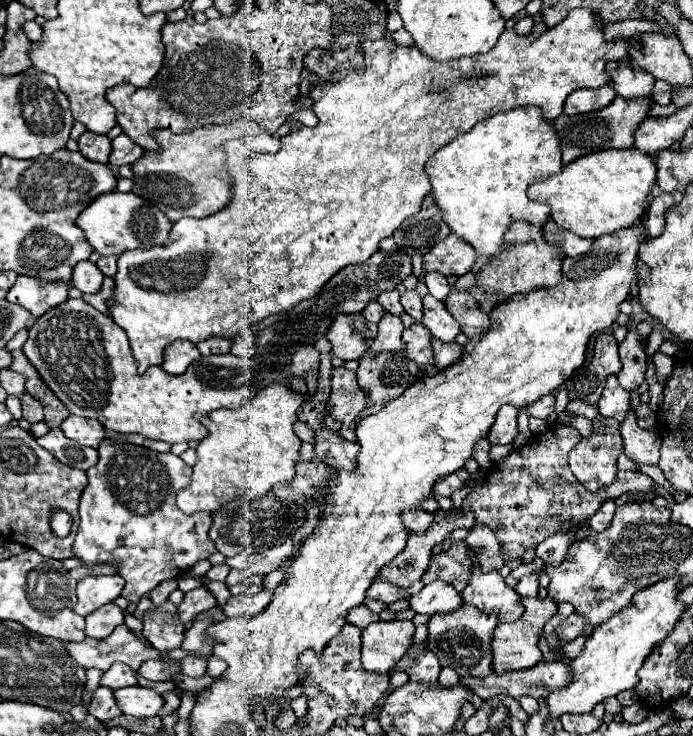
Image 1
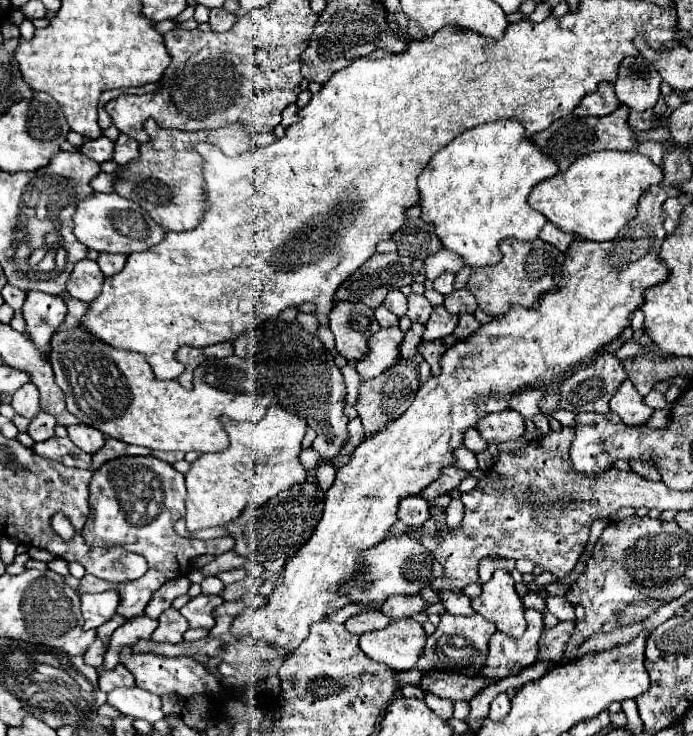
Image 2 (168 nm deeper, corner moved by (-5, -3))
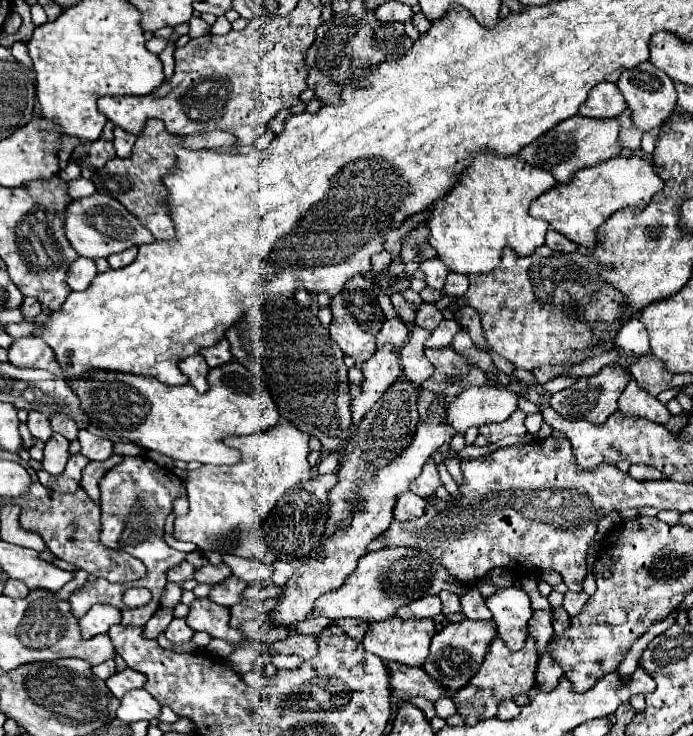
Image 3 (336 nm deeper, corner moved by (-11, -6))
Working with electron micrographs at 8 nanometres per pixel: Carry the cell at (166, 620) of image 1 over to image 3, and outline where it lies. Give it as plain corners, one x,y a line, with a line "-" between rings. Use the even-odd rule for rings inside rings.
172,619
172,623
168,625
168,629
164,631
166,639
172,643
186,643
192,639
194,631
186,625
186,619

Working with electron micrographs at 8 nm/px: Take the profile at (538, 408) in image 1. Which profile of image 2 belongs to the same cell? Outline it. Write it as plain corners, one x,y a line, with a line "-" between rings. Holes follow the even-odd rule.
526,388
514,396
510,396
510,402
508,406
512,410
518,410
524,418
534,418
538,412
540,412
540,406
538,402
542,400
542,390
536,390
536,388

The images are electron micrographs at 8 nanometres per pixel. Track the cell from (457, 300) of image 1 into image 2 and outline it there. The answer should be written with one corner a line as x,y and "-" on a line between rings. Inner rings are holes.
460,314
460,322
454,330
454,336
456,340
468,340
478,328
480,328
480,322
472,314

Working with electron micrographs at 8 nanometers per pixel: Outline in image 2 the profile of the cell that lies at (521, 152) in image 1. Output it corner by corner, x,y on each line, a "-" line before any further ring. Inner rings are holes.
498,120
466,130
436,152
418,176
422,220
434,224
442,246
454,250
466,266
496,264
500,262
500,240
538,238
546,218
532,210
526,198
532,186
554,174
558,174
556,162
524,136
518,120

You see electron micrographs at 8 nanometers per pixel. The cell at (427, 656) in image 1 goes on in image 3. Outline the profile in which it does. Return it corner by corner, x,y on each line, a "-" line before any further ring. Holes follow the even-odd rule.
442,697
434,705
436,705
436,715
442,717
442,719
448,719
450,715
456,713
456,705
454,705
454,701
450,697

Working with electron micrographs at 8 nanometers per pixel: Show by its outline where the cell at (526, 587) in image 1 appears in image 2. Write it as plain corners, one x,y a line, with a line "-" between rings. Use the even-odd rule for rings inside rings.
530,592
528,596
524,596
524,598
522,598
522,602
524,602
526,610
528,610
528,608
532,608
532,610
540,610
540,612
544,612
544,610
546,610
546,600
544,600
544,596
534,594
534,592

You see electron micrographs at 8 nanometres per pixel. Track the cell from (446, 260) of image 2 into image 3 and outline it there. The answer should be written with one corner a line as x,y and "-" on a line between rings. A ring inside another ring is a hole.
438,257
436,259
428,259
424,263
420,263
420,269
424,271
426,275
426,285
432,287
432,289
442,289
444,287
444,281
446,281
446,275
450,273
444,265
444,261
440,261

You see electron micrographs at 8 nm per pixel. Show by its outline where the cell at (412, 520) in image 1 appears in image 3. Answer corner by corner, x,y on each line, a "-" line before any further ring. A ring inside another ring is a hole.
402,493
396,501
394,507
394,519
396,521
412,521
416,517
424,515
424,507
426,507
426,499
422,499
416,493

